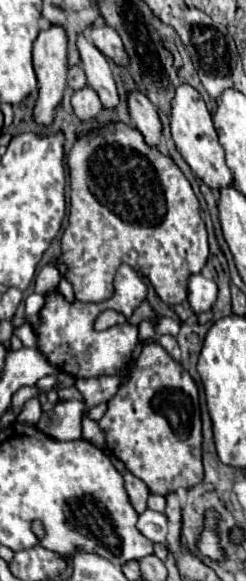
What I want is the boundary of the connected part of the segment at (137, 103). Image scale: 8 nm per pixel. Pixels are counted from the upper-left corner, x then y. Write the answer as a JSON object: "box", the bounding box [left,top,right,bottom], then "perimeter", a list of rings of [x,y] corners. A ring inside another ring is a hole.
{"box":[127,91,161,147],"perimeter":[[[127,91],[127,109],[131,115],[131,123],[141,131],[149,145],[159,147],[161,139],[161,121],[155,105],[141,91]]]}

